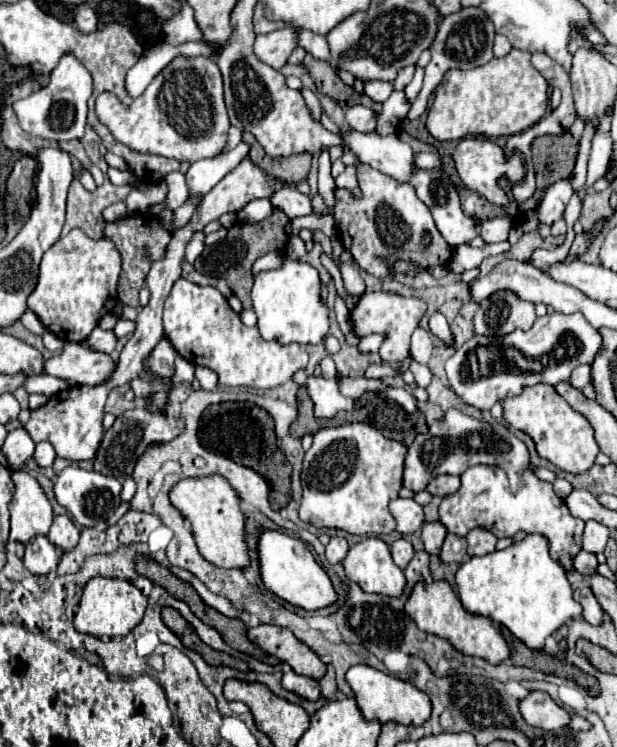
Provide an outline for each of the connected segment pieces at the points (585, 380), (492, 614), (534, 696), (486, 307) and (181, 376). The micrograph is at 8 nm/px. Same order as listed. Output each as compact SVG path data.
M580 365L572 371L570 375L570 385L576 387L576 389L584 389L588 383L592 383L592 377L590 377L590 365Z
M528 535L502 551L468 557L456 571L456 589L466 611L494 619L530 649L542 649L550 633L582 613L580 603L572 599L566 571L550 557L542 535Z
M532 691L526 699L522 699L520 713L528 725L546 731L556 731L570 725L570 713L564 707L556 705L544 691Z
M492 293L474 315L474 331L478 335L506 335L514 329L526 331L536 321L534 307L534 303L522 301L516 293Z
M178 357L176 359L176 373L174 373L174 379L172 383L180 383L180 381L192 381L192 375L190 375L190 361L186 361L184 357Z

